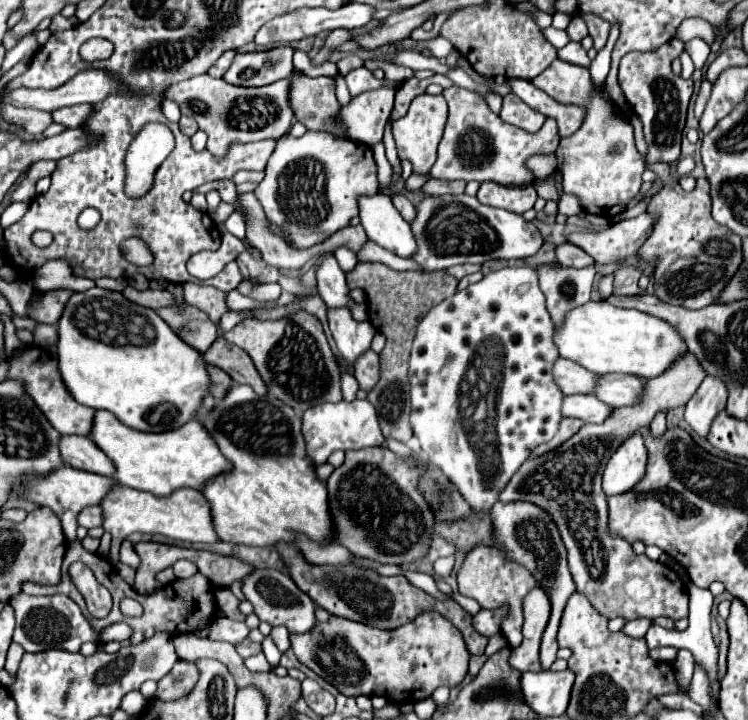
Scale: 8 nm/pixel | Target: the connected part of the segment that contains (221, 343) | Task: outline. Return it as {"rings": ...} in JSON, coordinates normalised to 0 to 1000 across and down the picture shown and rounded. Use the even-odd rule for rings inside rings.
{"rings":[[[291,468],[283,476],[283,482],[273,490],[273,501],[299,513],[316,532],[334,535],[345,549],[358,549],[358,540],[353,538],[353,529],[348,526],[348,518],[342,515],[334,493],[305,476],[299,468]]]}

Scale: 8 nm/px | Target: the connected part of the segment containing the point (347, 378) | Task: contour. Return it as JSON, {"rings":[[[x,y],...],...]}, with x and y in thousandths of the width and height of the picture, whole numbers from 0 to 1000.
{"rings":[[[457,518],[457,549],[460,549],[460,554],[471,557],[476,551],[476,543],[479,543],[476,526],[465,518]]]}

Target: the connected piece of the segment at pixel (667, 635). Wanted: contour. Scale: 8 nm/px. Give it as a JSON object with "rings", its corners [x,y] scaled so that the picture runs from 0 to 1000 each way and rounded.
{"rings":[[[920,810],[920,826],[922,826],[922,868],[917,876],[898,876],[898,874],[888,874],[880,868],[872,868],[869,876],[864,879],[864,893],[869,901],[877,899],[888,899],[888,896],[898,896],[906,901],[920,901],[928,910],[928,921],[933,926],[939,926],[947,935],[947,946],[949,946],[949,957],[952,957],[952,968],[955,974],[960,974],[960,963],[963,963],[963,940],[960,940],[960,899],[952,888],[949,879],[949,849],[952,849],[952,838],[955,838],[955,826],[949,818],[939,818],[930,815],[928,810]]]}

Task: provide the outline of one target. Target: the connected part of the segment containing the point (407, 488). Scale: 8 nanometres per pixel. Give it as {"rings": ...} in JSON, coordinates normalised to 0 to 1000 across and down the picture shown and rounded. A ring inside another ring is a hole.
{"rings":[[[492,621],[479,626],[465,626],[460,643],[447,651],[439,663],[439,688],[441,688],[441,710],[449,724],[452,751],[465,760],[473,771],[500,776],[521,785],[540,785],[564,776],[580,746],[580,710],[572,704],[567,685],[559,679],[561,654],[545,646],[537,635],[529,635],[519,621]]]}

